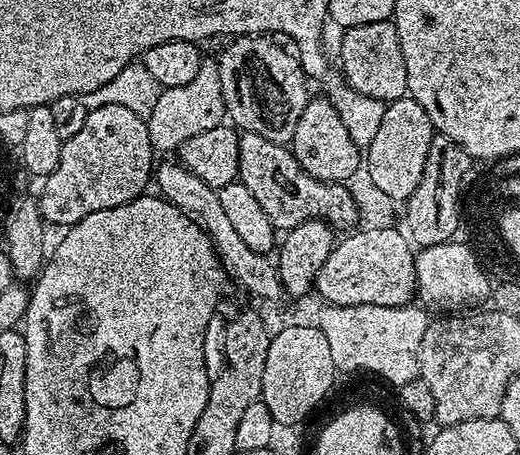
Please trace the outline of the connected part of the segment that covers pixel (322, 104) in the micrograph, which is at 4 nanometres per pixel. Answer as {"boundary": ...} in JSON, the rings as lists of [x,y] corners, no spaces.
{"boundary":[[[325,98],[318,99],[308,99],[305,110],[301,110],[301,118],[297,118],[297,130],[293,130],[289,145],[291,153],[313,178],[330,184],[350,181],[350,176],[358,168],[360,171],[361,149],[353,146],[353,138],[349,138],[349,130],[345,130],[341,118],[337,118],[337,110],[333,110]]]}

